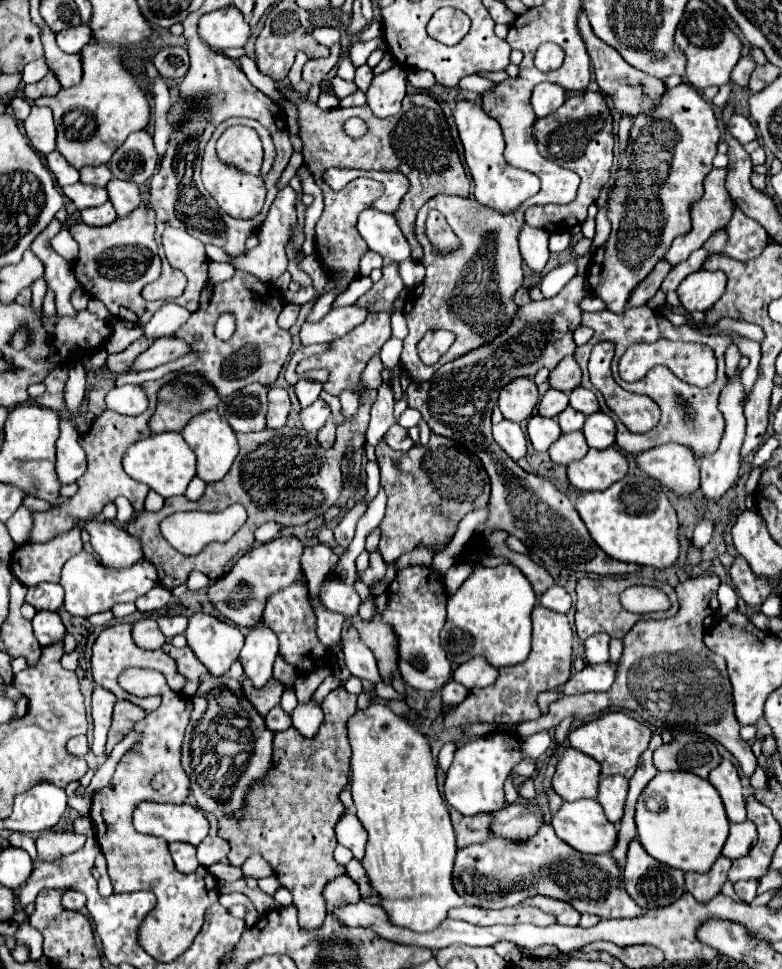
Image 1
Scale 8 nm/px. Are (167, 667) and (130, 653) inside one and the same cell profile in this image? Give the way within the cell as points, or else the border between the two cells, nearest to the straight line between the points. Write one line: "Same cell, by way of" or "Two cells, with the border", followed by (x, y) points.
Same cell, by way of (149, 659)

